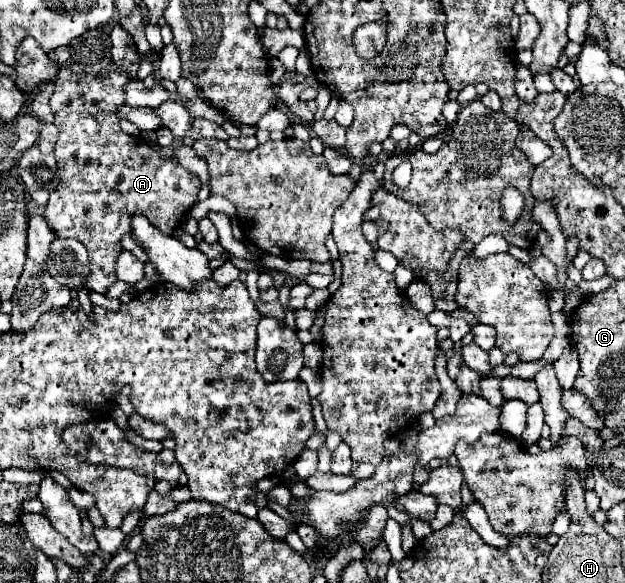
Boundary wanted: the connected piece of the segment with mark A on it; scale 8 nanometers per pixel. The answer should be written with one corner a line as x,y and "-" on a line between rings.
60,67
56,75
56,91
50,97
50,107
54,113
54,125
60,131
54,155
58,161
60,185
58,191
50,195
46,205
46,221
58,237
74,237
82,241
82,245
90,253
90,273
86,275
84,287
96,293
106,293
108,287
116,281
116,261
122,253
122,235
132,235
130,219
134,215
144,215
158,227
164,235
172,235
180,229
188,217
190,207
198,201
198,191
202,187
198,175
180,167
176,161
176,151
184,145
182,139
174,139
170,147
154,149
142,137
126,135
118,125
118,109
126,103
124,89
128,85
128,77
120,71
112,71
106,77
100,75
76,75
72,69

